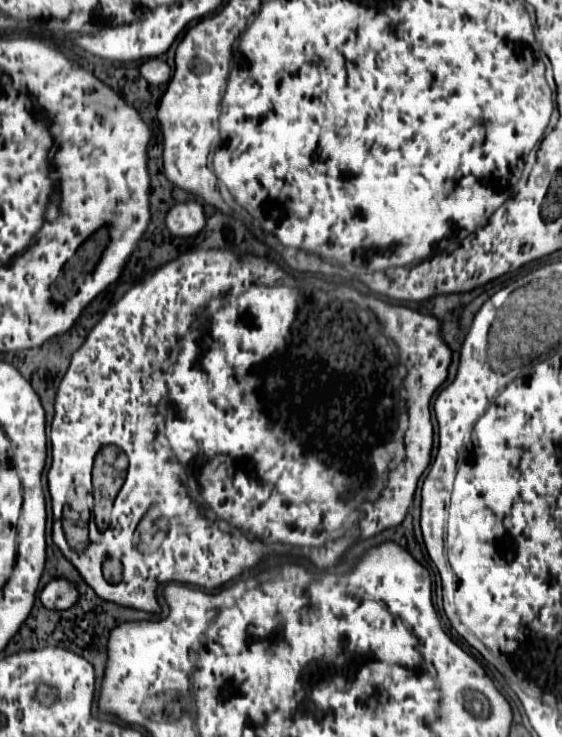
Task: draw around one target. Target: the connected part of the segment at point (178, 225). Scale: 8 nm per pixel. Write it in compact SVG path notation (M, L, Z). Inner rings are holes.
M186 201L186 203L176 203L168 211L168 229L172 235L178 237L194 237L198 235L206 225L206 217L202 211L202 205L198 201Z

